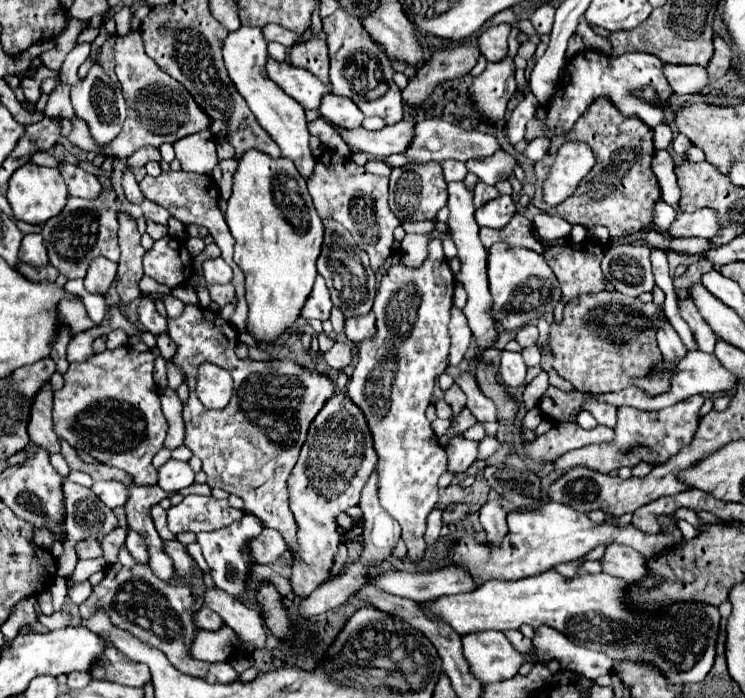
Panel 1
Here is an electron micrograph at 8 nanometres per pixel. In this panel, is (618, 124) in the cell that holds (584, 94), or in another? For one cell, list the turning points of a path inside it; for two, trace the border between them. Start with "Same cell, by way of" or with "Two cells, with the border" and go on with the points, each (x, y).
Two cells, with the border (568, 133), (574, 127), (574, 124), (586, 113), (589, 105), (598, 98), (603, 97), (608, 97), (625, 117), (637, 116), (653, 129)

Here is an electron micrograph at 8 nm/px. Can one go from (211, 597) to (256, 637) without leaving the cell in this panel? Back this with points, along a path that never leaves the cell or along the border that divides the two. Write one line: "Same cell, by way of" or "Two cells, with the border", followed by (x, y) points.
Same cell, by way of (230, 617)

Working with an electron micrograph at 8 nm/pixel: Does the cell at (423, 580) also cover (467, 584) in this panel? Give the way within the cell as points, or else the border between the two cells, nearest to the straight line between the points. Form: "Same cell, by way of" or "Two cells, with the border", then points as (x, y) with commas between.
Same cell, by way of (446, 587)

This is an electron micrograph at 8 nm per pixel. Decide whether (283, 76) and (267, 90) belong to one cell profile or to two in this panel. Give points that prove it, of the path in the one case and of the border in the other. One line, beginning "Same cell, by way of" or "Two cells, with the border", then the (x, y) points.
Two cells, with the border (268, 56), (266, 70), (269, 79), (272, 79), (287, 95), (293, 97), (306, 110)

